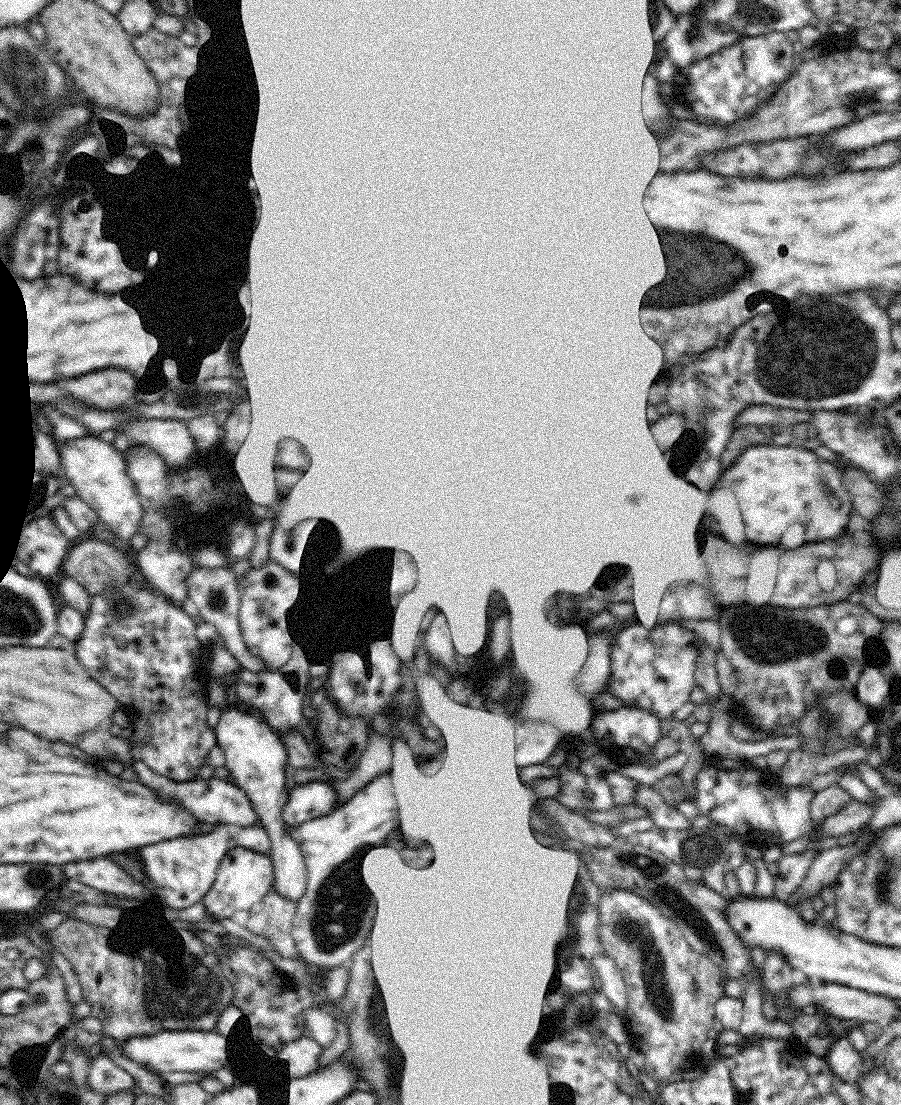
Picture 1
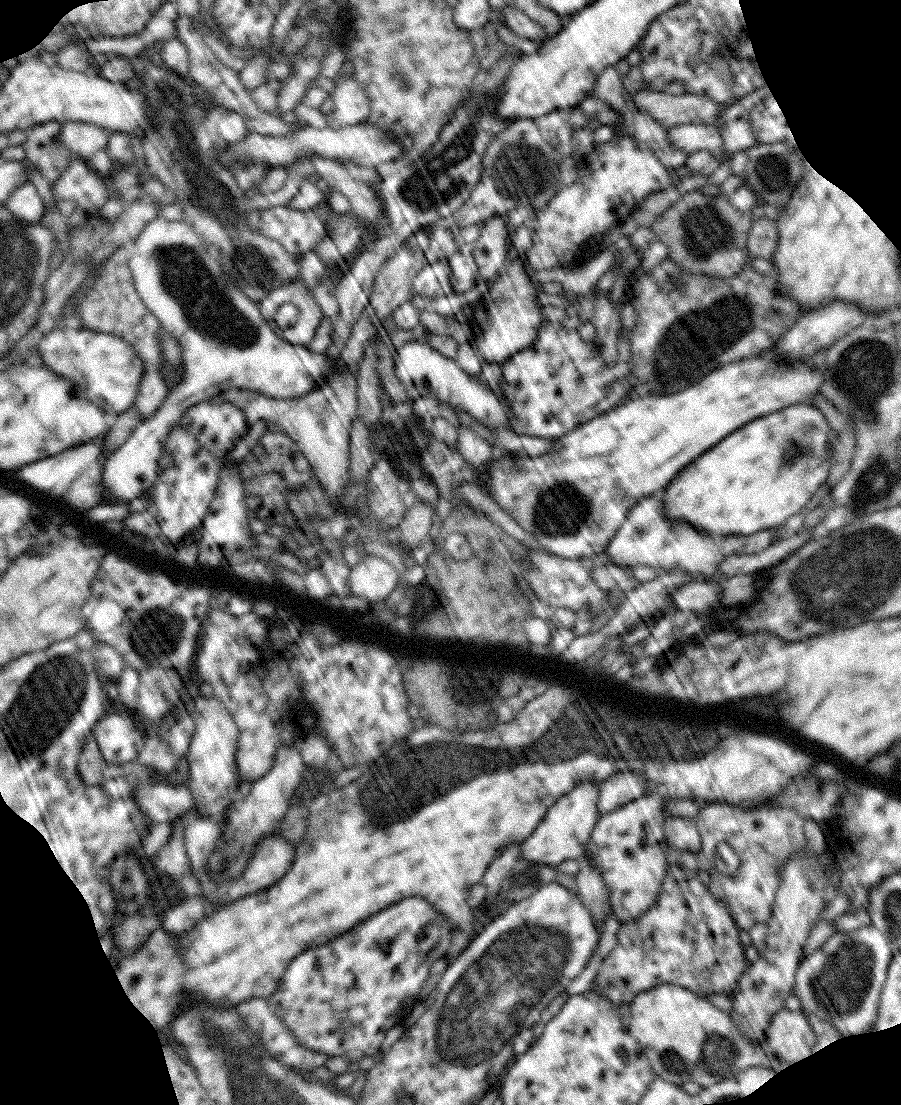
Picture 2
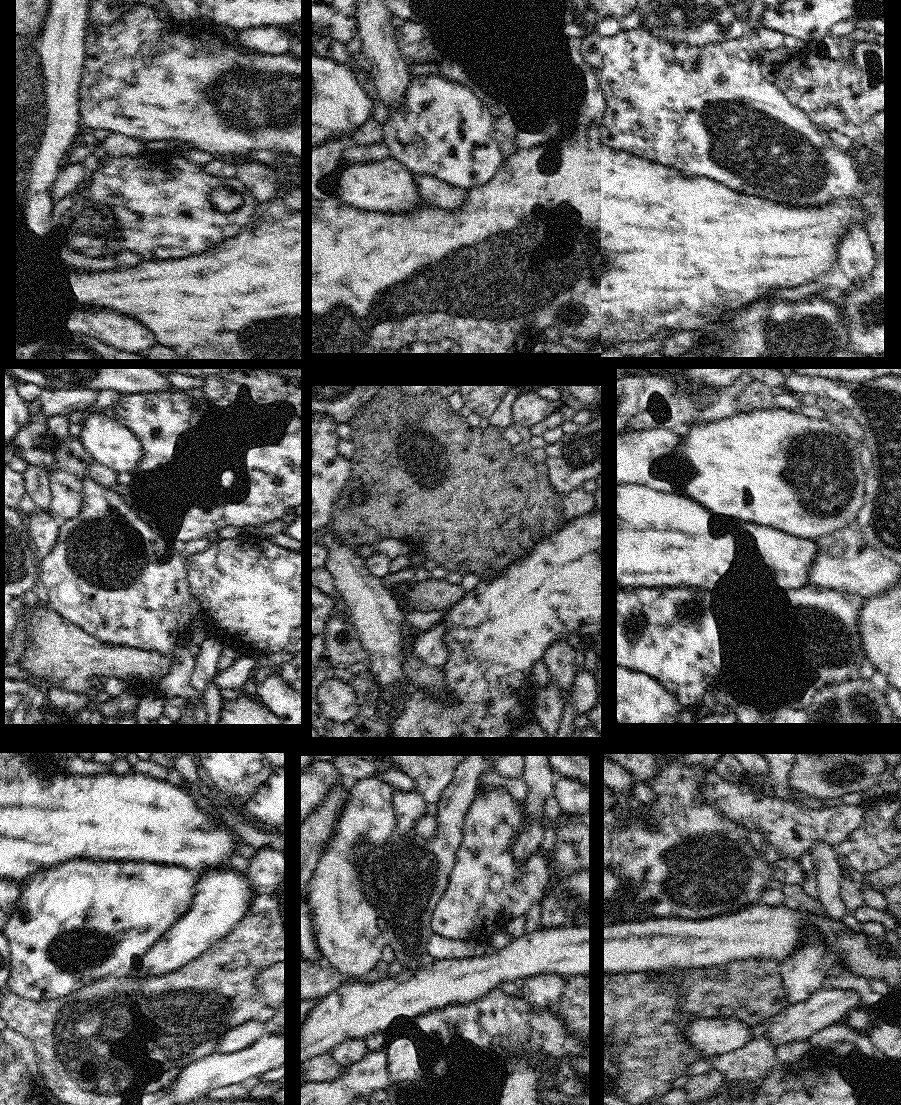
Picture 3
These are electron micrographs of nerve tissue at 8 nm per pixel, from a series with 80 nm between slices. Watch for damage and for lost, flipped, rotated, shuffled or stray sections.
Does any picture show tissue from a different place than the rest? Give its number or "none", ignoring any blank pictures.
none

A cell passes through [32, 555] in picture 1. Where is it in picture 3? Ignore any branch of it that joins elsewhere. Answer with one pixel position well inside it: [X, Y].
[10, 485]

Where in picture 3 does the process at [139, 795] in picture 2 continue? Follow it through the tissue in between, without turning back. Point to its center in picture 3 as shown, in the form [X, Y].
[60, 403]

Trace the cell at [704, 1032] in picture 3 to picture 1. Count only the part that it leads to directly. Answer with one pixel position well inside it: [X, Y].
[730, 1012]

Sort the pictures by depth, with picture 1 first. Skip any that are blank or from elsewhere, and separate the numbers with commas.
1, 2, 3

